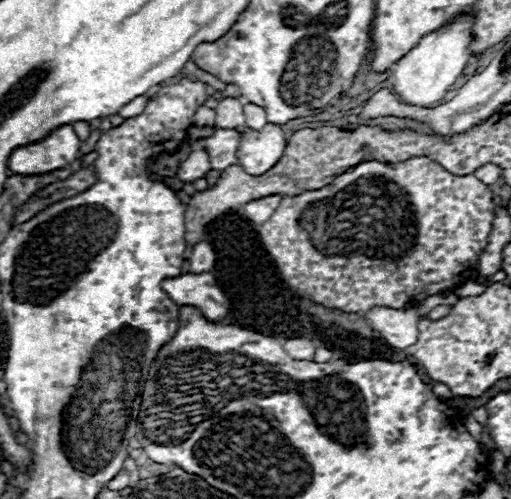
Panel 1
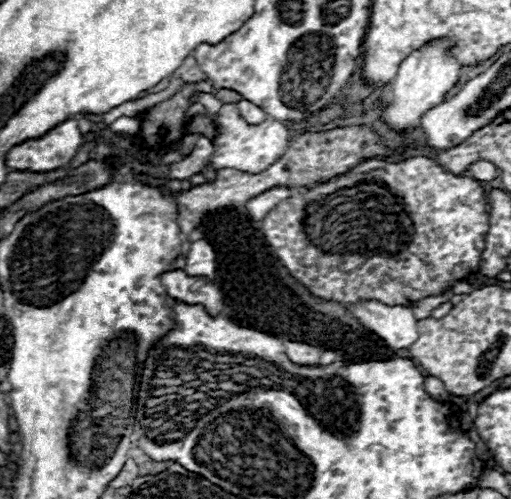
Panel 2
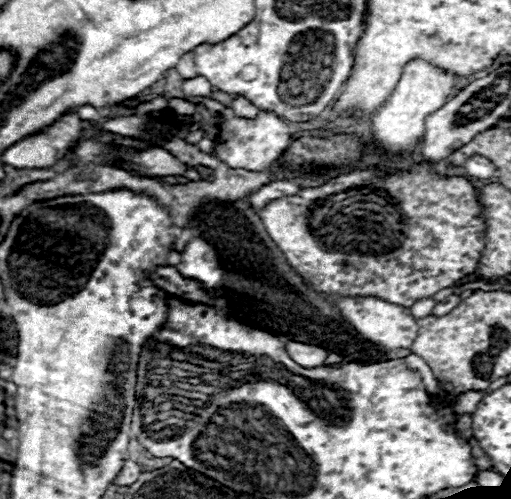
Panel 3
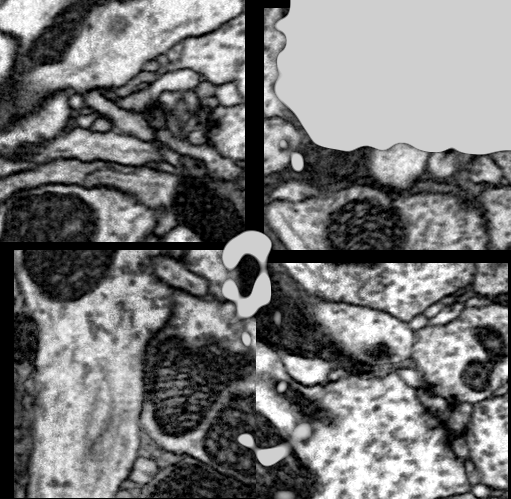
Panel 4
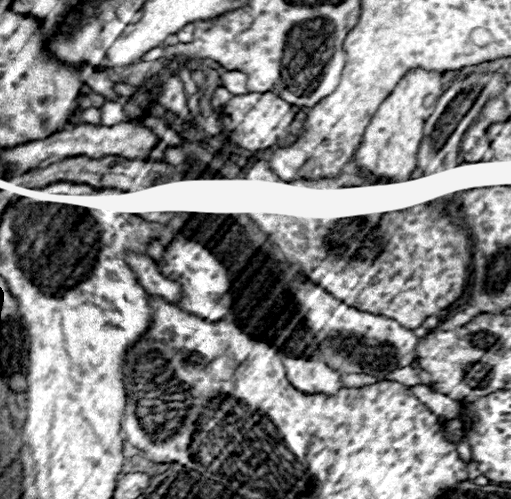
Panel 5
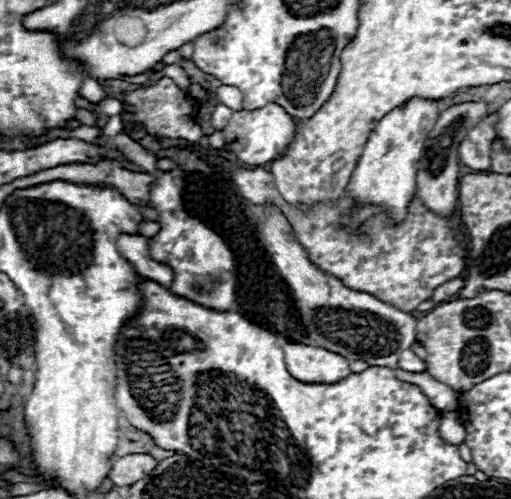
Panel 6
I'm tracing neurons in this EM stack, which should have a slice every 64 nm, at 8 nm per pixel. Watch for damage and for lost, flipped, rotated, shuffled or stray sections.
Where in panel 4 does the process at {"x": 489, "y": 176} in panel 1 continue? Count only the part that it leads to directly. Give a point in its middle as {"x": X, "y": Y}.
{"x": 483, "y": 170}

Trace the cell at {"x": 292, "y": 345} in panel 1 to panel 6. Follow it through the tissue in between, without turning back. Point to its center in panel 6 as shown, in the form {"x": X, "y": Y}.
{"x": 313, "y": 365}

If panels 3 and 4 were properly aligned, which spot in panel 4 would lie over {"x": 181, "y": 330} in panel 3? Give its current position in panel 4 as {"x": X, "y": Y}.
{"x": 195, "y": 329}

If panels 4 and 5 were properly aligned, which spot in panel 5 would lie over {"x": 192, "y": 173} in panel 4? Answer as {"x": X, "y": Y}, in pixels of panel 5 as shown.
{"x": 203, "y": 165}

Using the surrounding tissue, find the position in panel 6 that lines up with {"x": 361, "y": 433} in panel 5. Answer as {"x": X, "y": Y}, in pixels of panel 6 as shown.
{"x": 361, "y": 417}

